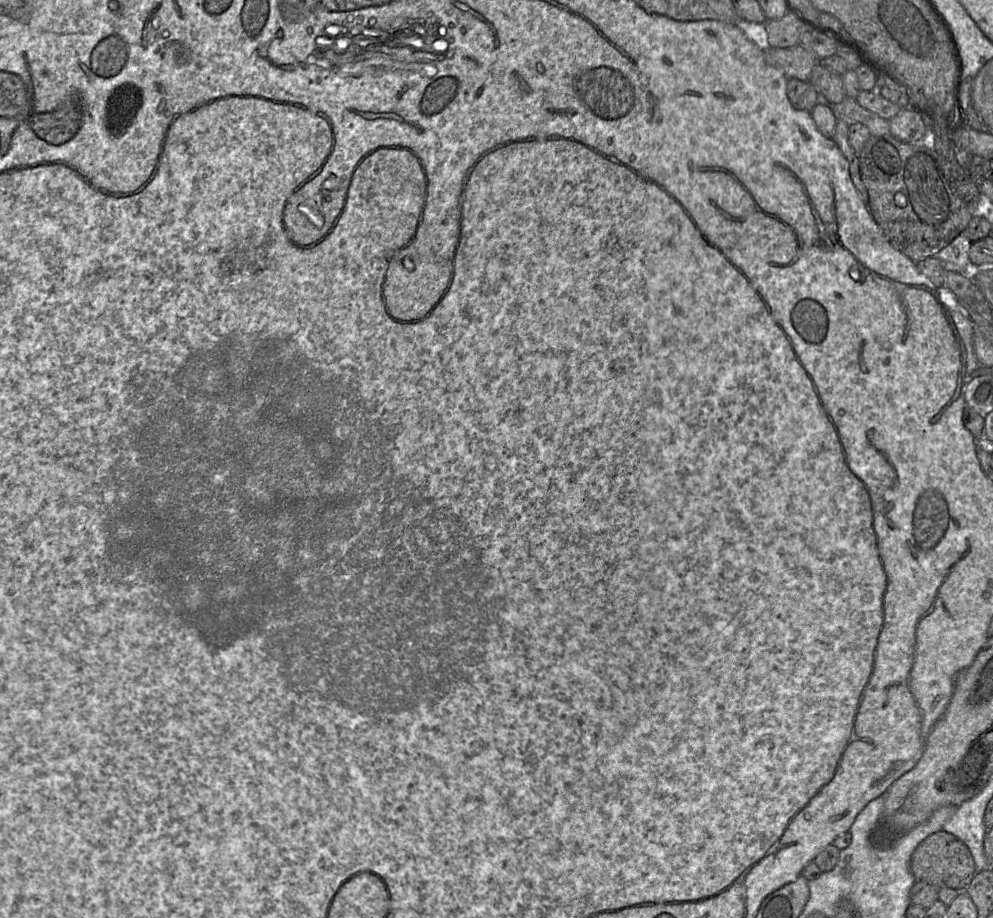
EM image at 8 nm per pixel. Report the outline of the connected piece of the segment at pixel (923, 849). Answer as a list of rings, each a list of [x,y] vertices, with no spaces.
[[[944,830],[929,835],[916,847],[911,856],[910,870],[916,881],[920,880],[938,888],[948,887],[958,891],[965,891],[977,873],[974,858],[967,845]]]

